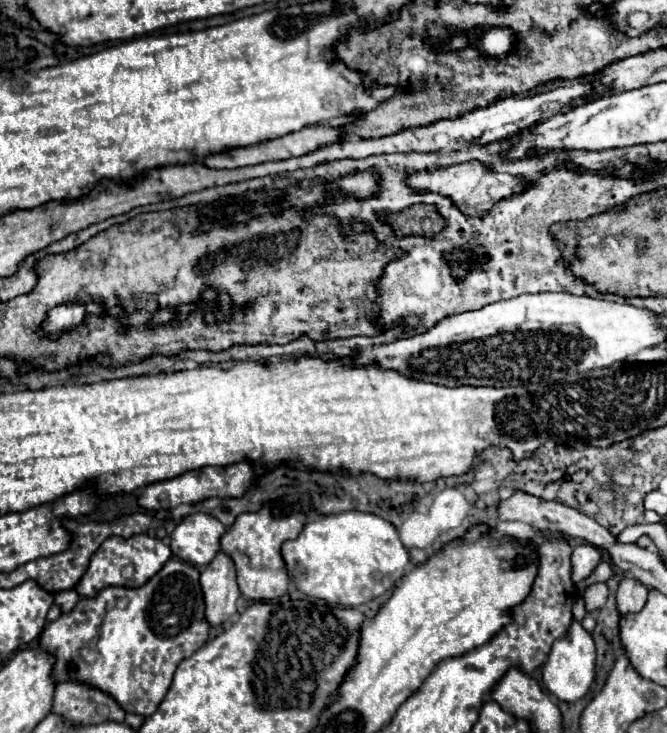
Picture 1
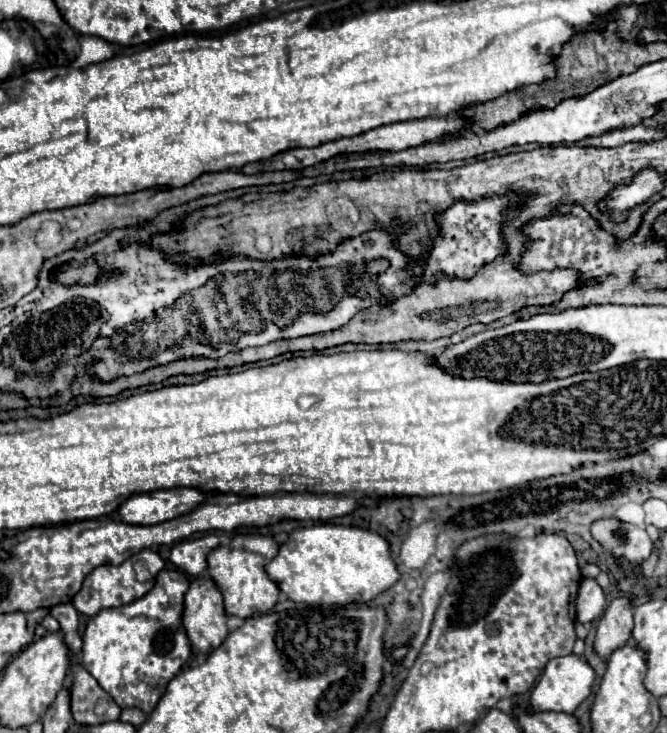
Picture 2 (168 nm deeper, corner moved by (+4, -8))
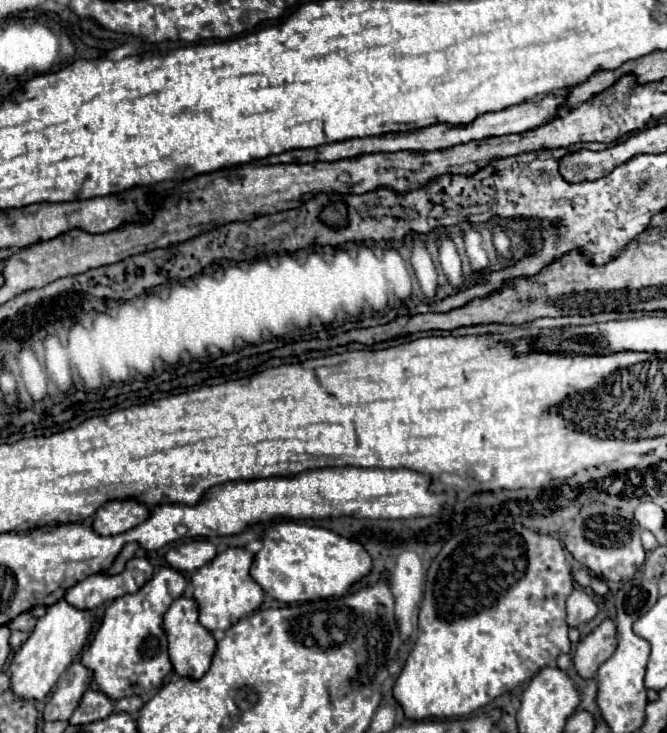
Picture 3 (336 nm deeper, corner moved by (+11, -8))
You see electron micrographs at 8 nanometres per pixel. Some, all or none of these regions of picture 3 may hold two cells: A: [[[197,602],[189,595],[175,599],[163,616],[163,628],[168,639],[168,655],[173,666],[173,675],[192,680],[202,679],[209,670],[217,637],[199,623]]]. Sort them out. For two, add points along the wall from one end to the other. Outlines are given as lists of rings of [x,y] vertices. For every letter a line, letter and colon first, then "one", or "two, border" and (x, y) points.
A: one

